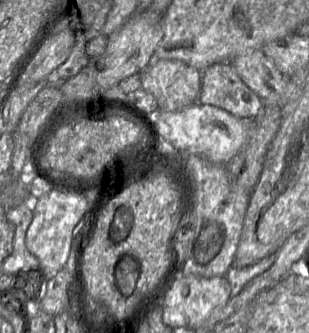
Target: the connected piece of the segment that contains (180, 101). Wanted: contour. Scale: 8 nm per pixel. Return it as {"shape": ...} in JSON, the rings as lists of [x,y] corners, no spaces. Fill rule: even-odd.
{"shape":[[[154,58],[141,71],[140,79],[142,87],[157,99],[161,110],[175,112],[198,103],[202,74],[182,61]]]}

